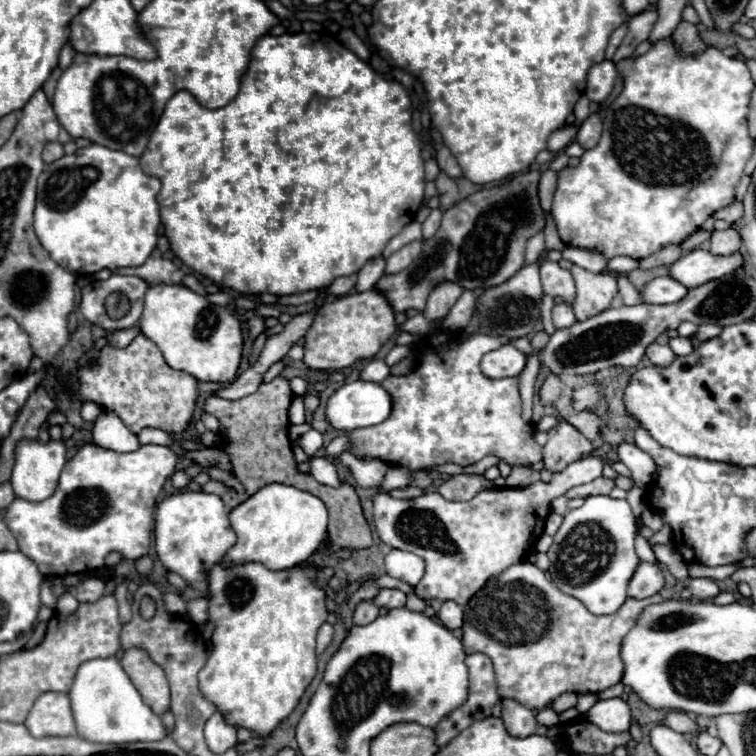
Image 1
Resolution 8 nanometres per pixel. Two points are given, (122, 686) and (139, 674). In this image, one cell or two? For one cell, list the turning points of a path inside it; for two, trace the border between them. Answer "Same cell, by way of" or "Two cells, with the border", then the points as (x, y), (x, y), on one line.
Two cells, with the border (119, 658), (124, 671), (130, 677), (130, 681), (138, 690), (138, 693), (140, 693), (142, 701), (155, 714), (160, 716)

